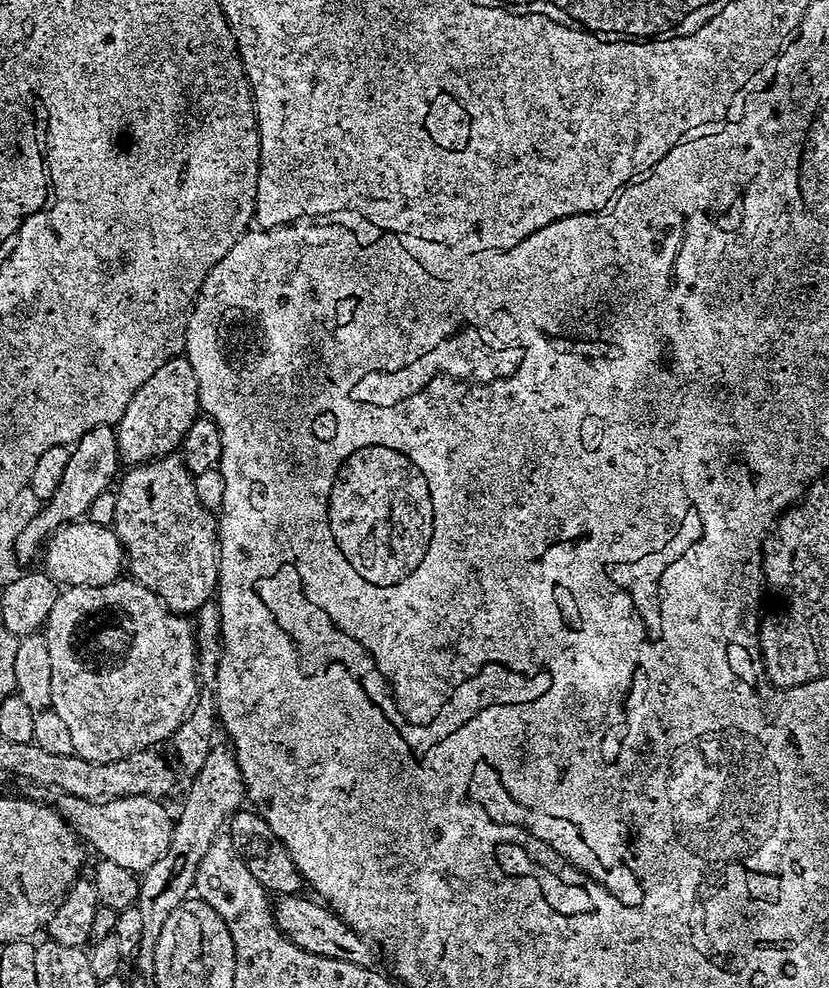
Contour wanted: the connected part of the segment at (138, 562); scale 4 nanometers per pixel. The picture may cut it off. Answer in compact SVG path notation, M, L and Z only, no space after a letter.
M179 455L162 456L129 468L118 484L120 509L114 529L123 541L130 568L132 564L131 575L155 586L173 611L193 615L219 591L217 517L204 508L192 481L193 473Z

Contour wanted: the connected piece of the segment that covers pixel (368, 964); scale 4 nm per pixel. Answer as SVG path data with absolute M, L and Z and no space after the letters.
M284 894L275 901L274 915L276 924L283 929L285 935L307 952L313 952L326 958L338 958L346 962L354 962L363 968L375 969L378 949L372 941L343 920L337 912L332 911L327 903L305 894Z

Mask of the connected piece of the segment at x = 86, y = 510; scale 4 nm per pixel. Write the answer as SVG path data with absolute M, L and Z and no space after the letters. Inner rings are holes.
M103 424L90 430L81 440L76 441L64 485L43 505L44 513L38 516L38 522L40 518L42 527L55 530L61 525L87 517L91 513L95 499L113 487L121 471L120 464L122 465L122 455L115 427L111 424ZM116 471L118 471L117 476ZM112 479L114 479L113 484Z

